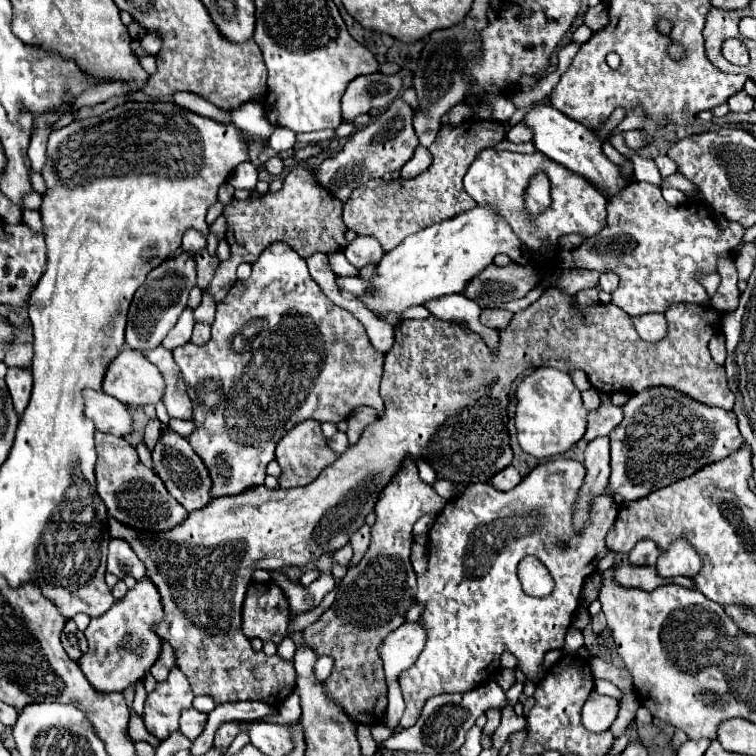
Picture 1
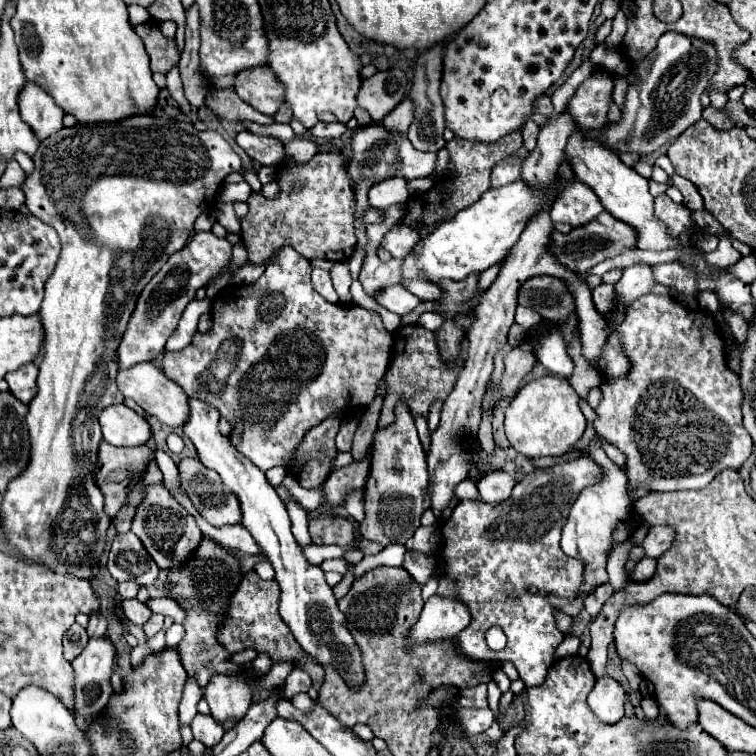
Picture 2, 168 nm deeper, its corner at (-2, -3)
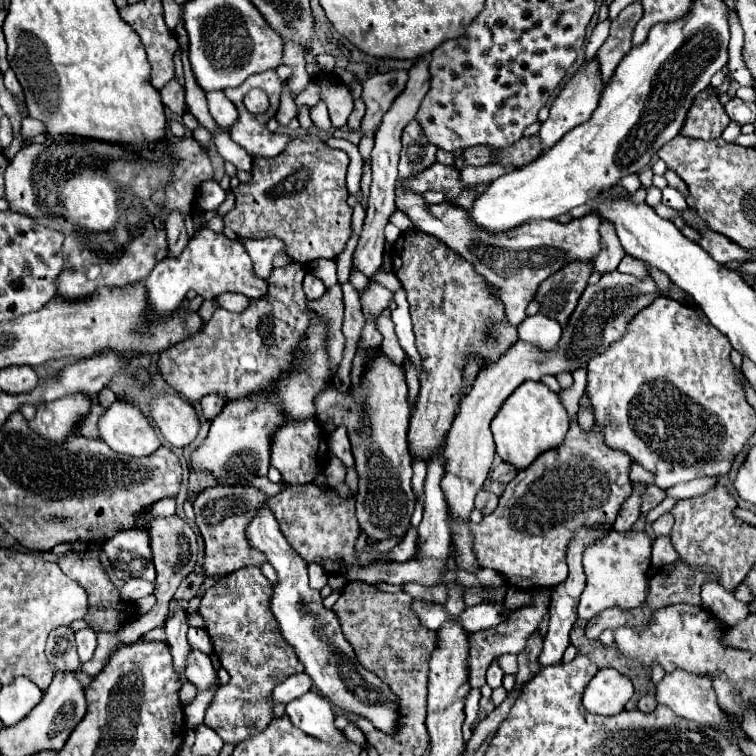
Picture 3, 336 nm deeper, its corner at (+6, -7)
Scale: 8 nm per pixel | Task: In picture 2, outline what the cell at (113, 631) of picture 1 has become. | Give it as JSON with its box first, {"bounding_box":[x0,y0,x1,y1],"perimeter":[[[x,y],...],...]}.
{"bounding_box":[71,636,115,720],"perimeter":[[[109,636],[89,638],[87,648],[81,652],[79,658],[75,658],[71,662],[73,672],[75,672],[75,708],[71,708],[71,712],[77,718],[91,720],[91,718],[99,716],[103,712],[103,708],[107,706],[107,700],[113,692],[113,688],[109,684],[109,676],[113,674],[113,662],[115,662],[115,646]]]}

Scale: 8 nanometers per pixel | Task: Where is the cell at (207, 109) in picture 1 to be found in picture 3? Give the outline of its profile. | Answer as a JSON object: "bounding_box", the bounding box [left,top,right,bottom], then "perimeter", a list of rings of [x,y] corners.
{"bounding_box":[275,82,297,128],"perimeter":[[[285,82],[285,88],[283,88],[280,98],[279,109],[277,110],[277,116],[275,120],[279,122],[281,128],[285,128],[289,124],[291,118],[297,116],[297,108],[295,108],[295,101],[291,96],[291,91],[287,88],[287,82]]]}

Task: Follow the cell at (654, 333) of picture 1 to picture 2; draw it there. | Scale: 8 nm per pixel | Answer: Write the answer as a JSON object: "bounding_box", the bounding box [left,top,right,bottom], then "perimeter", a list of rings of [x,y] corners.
{"bounding_box":[593,296,753,492],"perimeter":[[[641,296],[639,300],[635,300],[635,304],[631,304],[631,308],[627,310],[627,316],[623,320],[623,324],[615,326],[615,332],[621,336],[621,348],[623,354],[627,354],[627,360],[631,362],[629,374],[621,376],[621,378],[607,378],[601,382],[601,392],[603,392],[603,400],[599,402],[599,406],[595,408],[595,422],[593,428],[595,432],[607,440],[609,444],[617,446],[625,456],[627,456],[627,478],[629,478],[629,488],[649,488],[653,492],[671,492],[671,490],[699,490],[705,488],[721,470],[725,468],[733,468],[739,470],[743,466],[743,462],[751,456],[753,452],[753,440],[749,436],[749,432],[743,426],[743,414],[741,414],[741,404],[743,404],[743,392],[741,392],[741,384],[739,384],[739,376],[735,372],[729,370],[727,360],[725,360],[725,340],[723,340],[723,332],[719,326],[719,320],[715,314],[707,312],[707,310],[687,310],[683,308],[675,298],[671,296]]]}

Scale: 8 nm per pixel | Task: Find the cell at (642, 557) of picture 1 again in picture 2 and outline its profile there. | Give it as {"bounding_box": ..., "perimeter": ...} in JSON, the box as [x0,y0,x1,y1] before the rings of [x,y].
{"bounding_box":[643,524,675,558],"perimeter":[[[661,524],[649,530],[647,538],[643,540],[643,548],[645,548],[645,556],[649,558],[659,558],[663,552],[667,552],[667,548],[671,548],[675,540],[675,528]]]}

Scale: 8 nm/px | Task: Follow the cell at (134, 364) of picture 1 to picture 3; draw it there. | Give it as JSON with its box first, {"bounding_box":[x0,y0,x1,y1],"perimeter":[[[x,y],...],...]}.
{"bounding_box":[149,394,199,448],"perimeter":[[[175,394],[149,396],[151,416],[159,426],[163,438],[177,448],[189,446],[199,430],[199,418],[195,408]]]}

